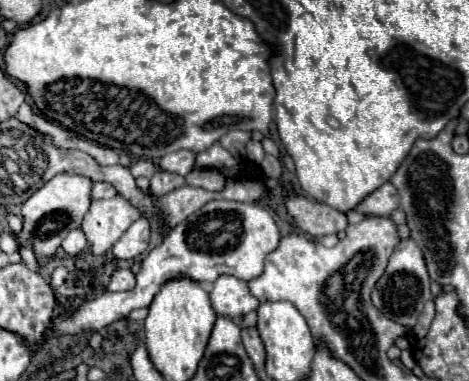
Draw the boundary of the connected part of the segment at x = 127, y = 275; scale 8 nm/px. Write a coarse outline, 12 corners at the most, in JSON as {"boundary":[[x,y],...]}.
{"boundary":[[130,270],[112,274],[110,292],[124,292],[136,286],[136,278]]}

